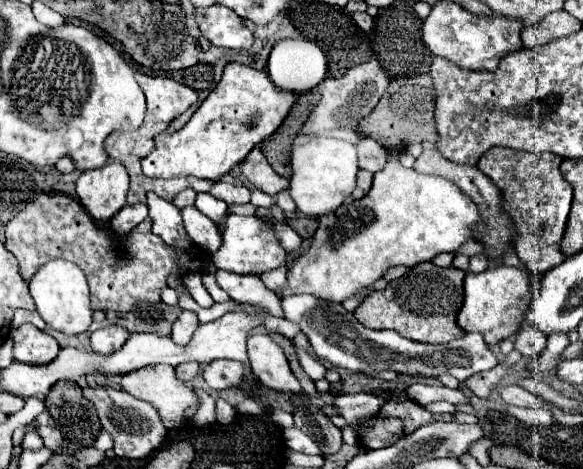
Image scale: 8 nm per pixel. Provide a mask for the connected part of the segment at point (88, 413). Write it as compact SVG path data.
M58 381L46 395L46 407L62 431L68 449L76 451L92 443L90 435L100 433L100 421L92 401L88 401L82 389L74 381Z

